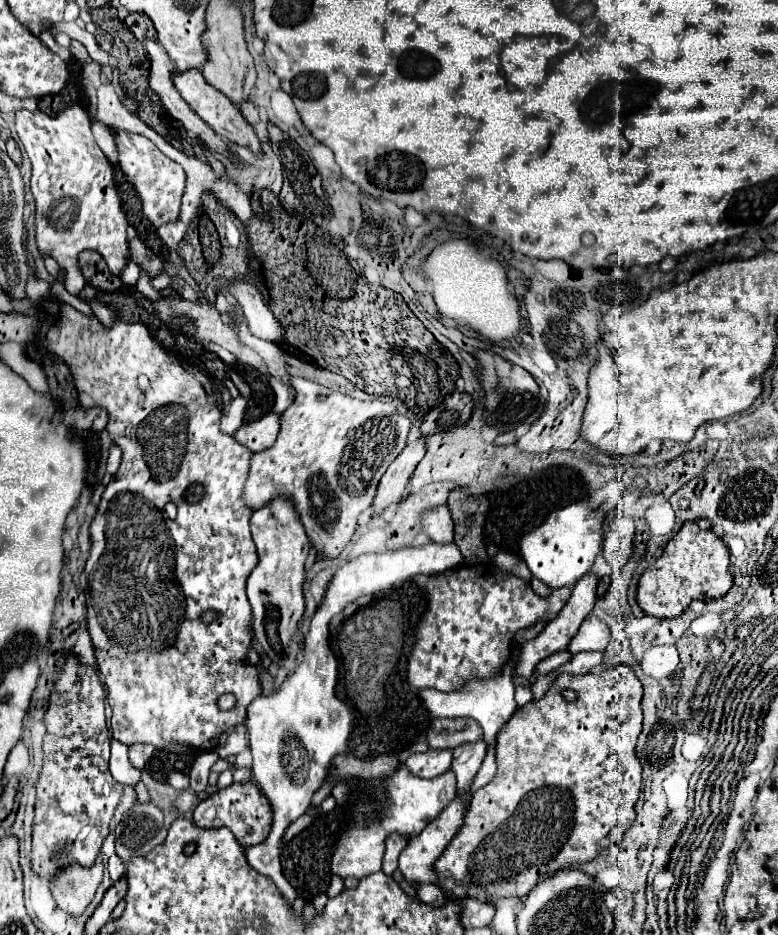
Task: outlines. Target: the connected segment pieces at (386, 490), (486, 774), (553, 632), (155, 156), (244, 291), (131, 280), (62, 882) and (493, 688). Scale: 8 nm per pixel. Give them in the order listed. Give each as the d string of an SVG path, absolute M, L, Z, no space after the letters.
M413 444L413 446L405 446L405 450L391 462L391 466L387 468L387 472L383 474L379 488L377 488L377 496L373 500L373 514L381 514L383 510L387 510L391 504L397 504L403 498L403 490L409 482L409 476L413 474L415 466L419 464L421 456L425 452L425 444Z
M489 750L487 756L485 756L485 760L483 760L483 764L481 764L481 768L479 768L479 772L477 772L477 780L475 780L475 784L473 784L473 790L485 786L485 784L495 776L495 768L497 768L495 750Z
M587 572L587 574L573 586L573 594L571 594L571 598L567 600L567 604L563 606L563 610L543 628L543 632L541 632L535 640L527 642L527 644L521 648L521 662L519 662L517 668L515 668L517 674L529 678L537 662L541 662L543 658L547 658L547 656L551 656L551 654L555 654L555 652L567 650L571 638L577 634L581 622L591 614L591 610L593 610L593 606L595 606L595 602L597 602L597 582L599 582L599 576L597 576L595 572Z
M119 128L115 130L115 148L119 156L119 168L127 178L127 182L137 192L145 218L157 228L175 222L179 218L179 206L185 188L183 168L171 158L167 158L151 140L127 130L119 130Z
M237 280L229 292L237 298L237 302L241 304L243 312L245 312L245 320L249 326L249 332L261 340L273 342L273 344L287 344L285 340L285 328L275 320L273 312L269 310L269 306L263 302L261 294L257 288L249 288L249 284L245 284L243 280Z
M129 262L127 268L121 272L121 280L123 280L123 284L125 284L127 288L131 288L131 286L137 284L137 280L139 280L139 272L137 272L137 266L135 266L133 262Z
M99 852L91 868L85 868L81 864L69 864L61 872L57 872L51 880L51 894L57 906L73 918L81 916L95 898L95 892L103 880L103 870L103 854Z
M509 662L493 680L479 680L477 684L469 684L469 688L461 688L461 692L443 694L443 692L433 692L433 690L425 688L425 690L421 690L421 700L433 716L439 716L439 718L473 718L473 720L477 720L479 726L483 728L485 744L489 748L493 748L497 732L517 710L517 704L515 704L515 698L513 698L515 686L513 686L513 680L511 680L511 670L513 670L513 662Z

